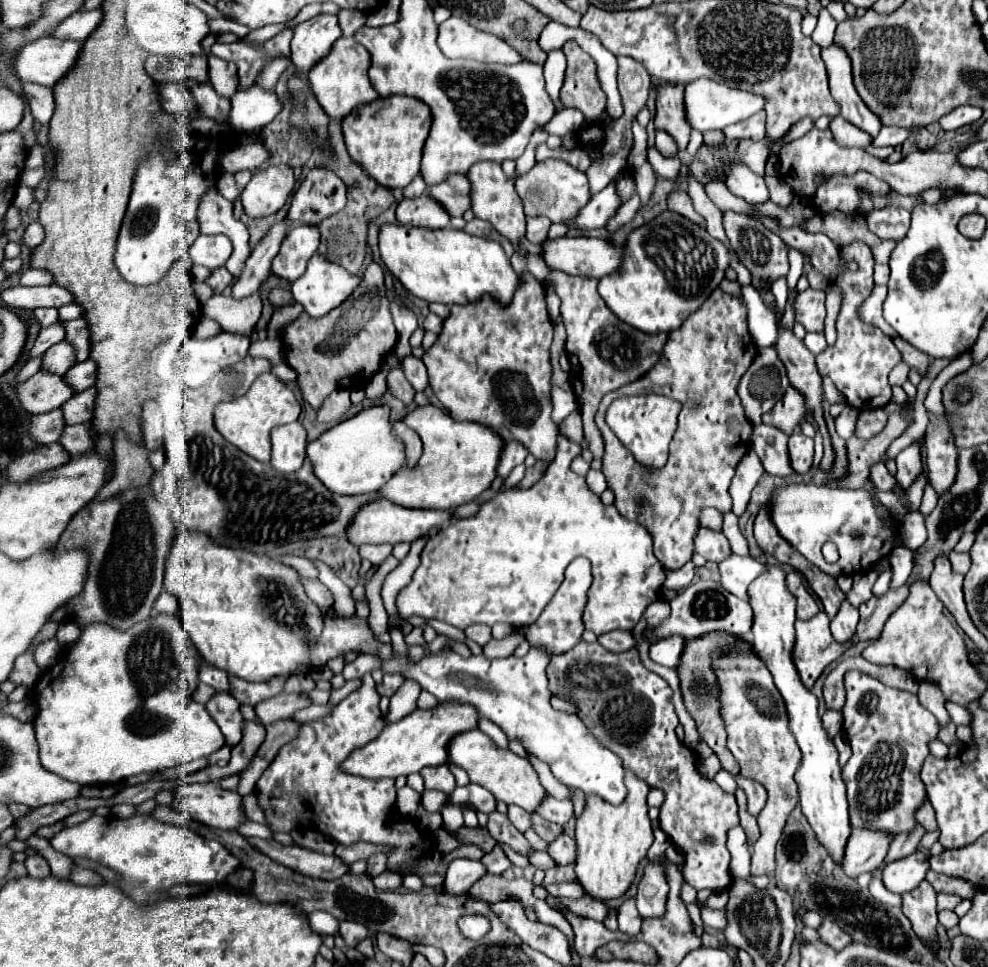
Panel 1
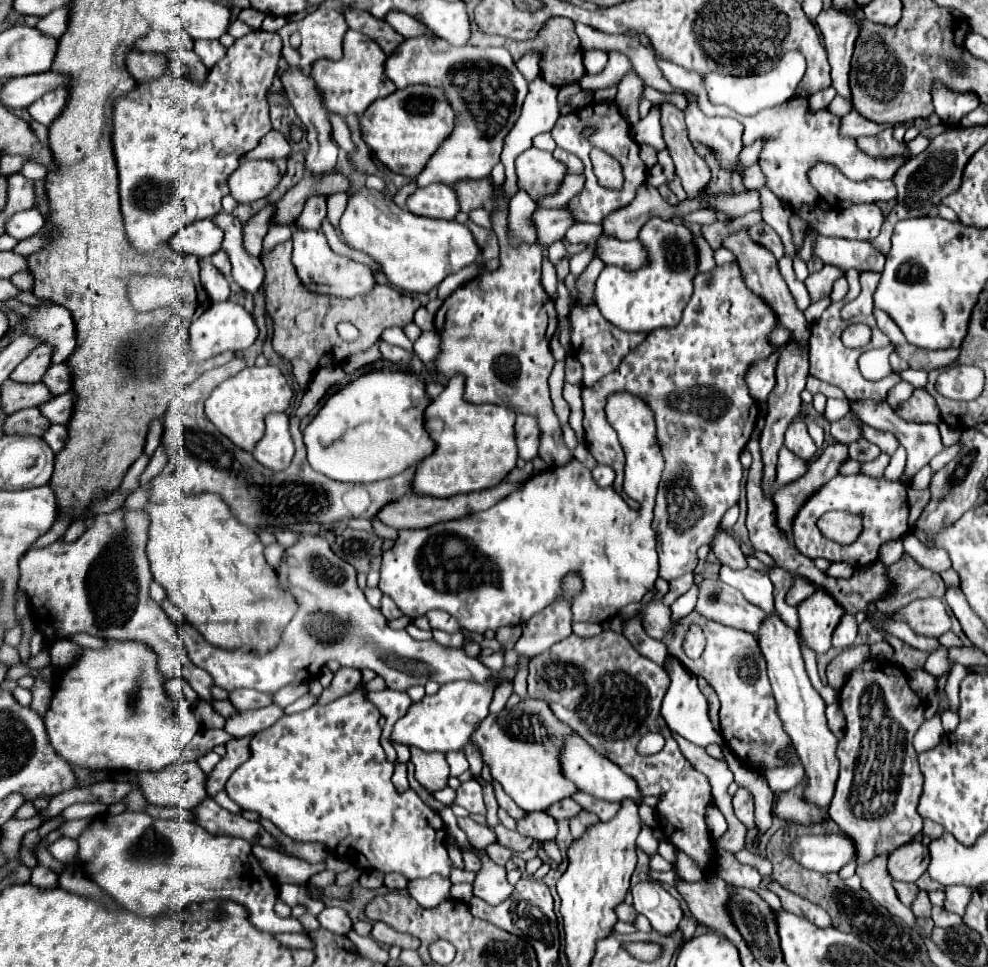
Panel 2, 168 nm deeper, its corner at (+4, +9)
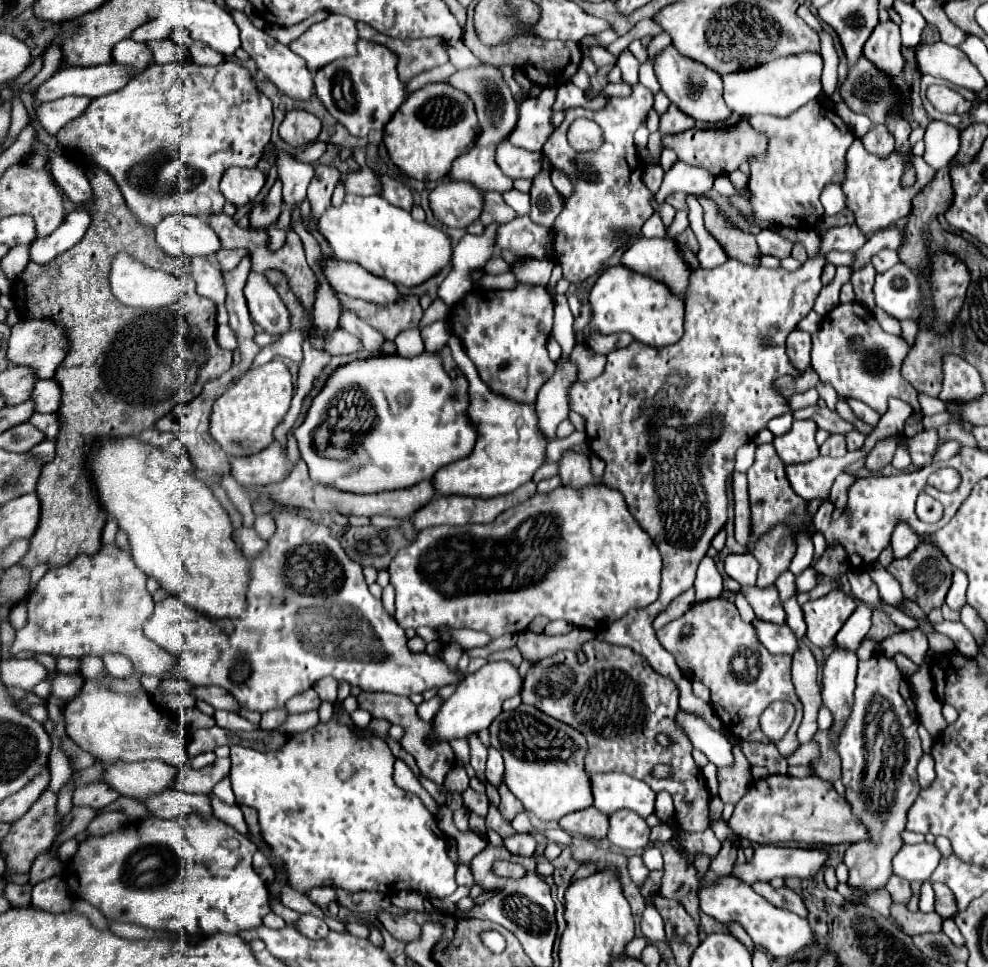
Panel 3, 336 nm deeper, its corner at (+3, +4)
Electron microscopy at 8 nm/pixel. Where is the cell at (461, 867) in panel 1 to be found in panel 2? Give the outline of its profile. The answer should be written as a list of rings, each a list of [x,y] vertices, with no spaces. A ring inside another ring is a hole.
[[[428,877],[428,879],[418,879],[416,883],[408,883],[408,895],[424,909],[436,907],[444,899],[448,899],[450,891],[450,881],[440,879],[440,877]]]

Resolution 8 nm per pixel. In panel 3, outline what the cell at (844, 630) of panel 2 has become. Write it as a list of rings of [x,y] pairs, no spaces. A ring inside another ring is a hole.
[[[837,646],[823,664],[821,698],[823,698],[823,704],[833,714],[831,738],[835,740],[835,744],[837,744],[839,730],[843,728],[843,722],[851,712],[855,674],[857,674],[857,654],[847,648],[843,650],[843,646]]]

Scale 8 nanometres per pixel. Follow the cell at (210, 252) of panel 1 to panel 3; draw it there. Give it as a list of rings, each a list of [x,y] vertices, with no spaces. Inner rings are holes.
[[[173,214],[163,218],[155,228],[155,238],[171,256],[215,256],[221,248],[215,230],[199,216]]]

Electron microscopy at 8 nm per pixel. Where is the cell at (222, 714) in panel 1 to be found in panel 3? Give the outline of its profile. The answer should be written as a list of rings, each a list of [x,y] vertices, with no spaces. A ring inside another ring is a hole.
[[[103,544],[97,554],[79,554],[69,564],[49,568],[27,596],[29,620],[17,630],[11,656],[25,650],[69,658],[119,652],[133,662],[137,674],[155,676],[159,680],[171,678],[177,660],[143,634],[143,626],[151,618],[155,606],[145,582],[147,576],[133,562],[131,550],[121,550],[115,544]]]

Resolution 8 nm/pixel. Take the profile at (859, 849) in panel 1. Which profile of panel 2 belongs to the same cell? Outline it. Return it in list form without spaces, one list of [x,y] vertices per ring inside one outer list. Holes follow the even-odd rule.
[[[808,835],[796,837],[788,855],[804,869],[818,873],[838,873],[840,867],[854,861],[854,843],[846,835]]]

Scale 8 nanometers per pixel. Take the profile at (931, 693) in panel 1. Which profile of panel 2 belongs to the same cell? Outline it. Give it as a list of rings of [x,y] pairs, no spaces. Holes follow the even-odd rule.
[[[940,645],[934,653],[930,654],[930,657],[926,661],[926,665],[924,665],[924,669],[926,669],[928,673],[932,673],[934,677],[946,675],[946,673],[951,670],[947,657],[948,649],[945,646]]]

